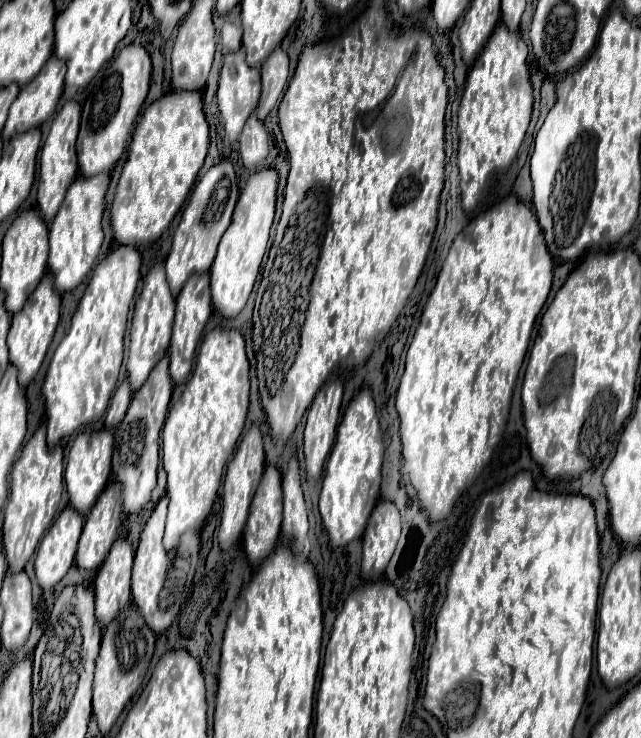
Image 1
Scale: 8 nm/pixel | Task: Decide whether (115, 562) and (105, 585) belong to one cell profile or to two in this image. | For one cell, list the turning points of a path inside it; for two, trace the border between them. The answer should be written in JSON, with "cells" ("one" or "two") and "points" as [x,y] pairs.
{"cells":"one","points":[[104,574]]}

